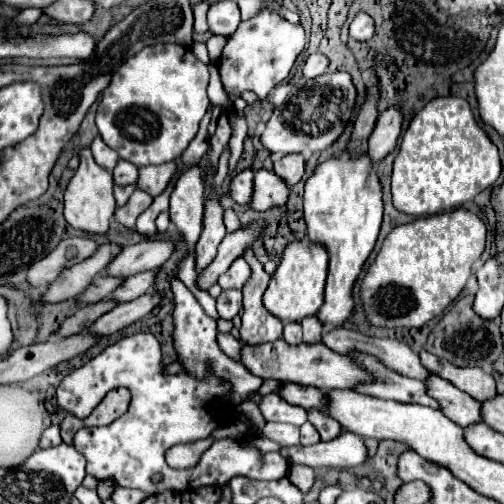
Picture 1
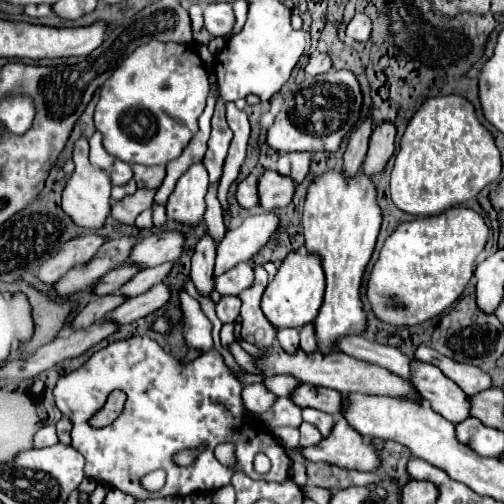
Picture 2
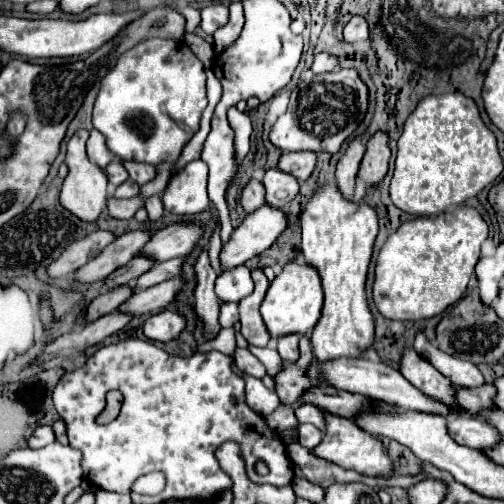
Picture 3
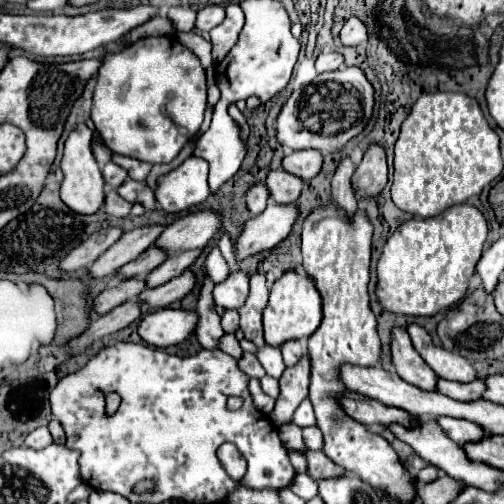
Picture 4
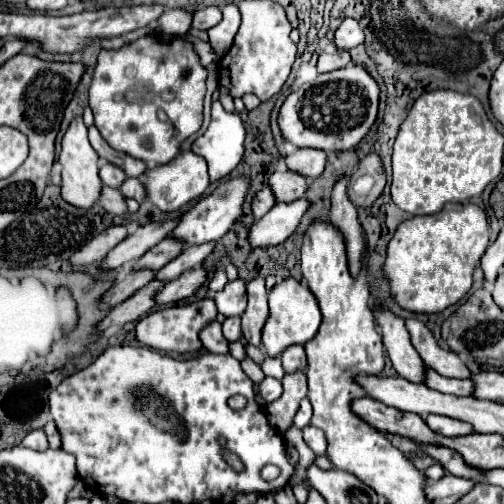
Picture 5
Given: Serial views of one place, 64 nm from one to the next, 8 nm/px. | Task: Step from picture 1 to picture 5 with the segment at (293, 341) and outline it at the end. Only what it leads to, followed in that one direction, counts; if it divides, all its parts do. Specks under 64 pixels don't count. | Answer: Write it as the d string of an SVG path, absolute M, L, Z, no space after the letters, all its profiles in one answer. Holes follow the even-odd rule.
M296 344L292 348L286 348L284 356L282 358L282 366L284 366L284 372L286 374L294 374L294 372L304 372L308 368L306 364L306 352L304 352L304 346Z

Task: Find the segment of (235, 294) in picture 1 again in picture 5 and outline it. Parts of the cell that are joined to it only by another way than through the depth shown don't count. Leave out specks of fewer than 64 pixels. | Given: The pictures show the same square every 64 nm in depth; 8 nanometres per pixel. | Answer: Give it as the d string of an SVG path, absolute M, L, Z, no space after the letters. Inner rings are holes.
M226 318L222 324L222 332L224 338L228 342L238 342L242 338L242 330L240 330L240 318Z

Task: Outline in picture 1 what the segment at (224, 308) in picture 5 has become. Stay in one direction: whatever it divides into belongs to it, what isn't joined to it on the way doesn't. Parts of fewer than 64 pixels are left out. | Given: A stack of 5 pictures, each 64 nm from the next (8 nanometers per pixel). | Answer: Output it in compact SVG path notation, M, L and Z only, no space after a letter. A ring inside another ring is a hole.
M242 258L242 260L236 260L232 264L232 268L228 268L228 272L224 272L218 280L218 284L222 286L222 290L242 290L242 286L248 282L252 270L248 266L248 262Z

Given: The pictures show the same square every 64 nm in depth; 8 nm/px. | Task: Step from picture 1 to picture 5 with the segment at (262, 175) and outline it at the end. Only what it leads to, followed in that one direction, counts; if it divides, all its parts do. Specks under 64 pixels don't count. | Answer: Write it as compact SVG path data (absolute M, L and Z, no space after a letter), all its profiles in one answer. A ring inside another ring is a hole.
M290 170L274 172L270 176L270 188L278 202L294 202L306 194L308 178L296 174L296 172L290 172Z

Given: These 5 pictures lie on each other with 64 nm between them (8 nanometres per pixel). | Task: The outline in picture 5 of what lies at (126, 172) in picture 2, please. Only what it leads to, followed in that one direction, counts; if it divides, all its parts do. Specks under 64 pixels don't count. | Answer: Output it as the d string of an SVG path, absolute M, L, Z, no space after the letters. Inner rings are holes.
M104 162L104 164L100 166L100 178L102 178L102 182L104 182L106 186L120 188L122 182L126 180L126 174L124 174L122 168L118 168L118 166L110 164L110 162Z

